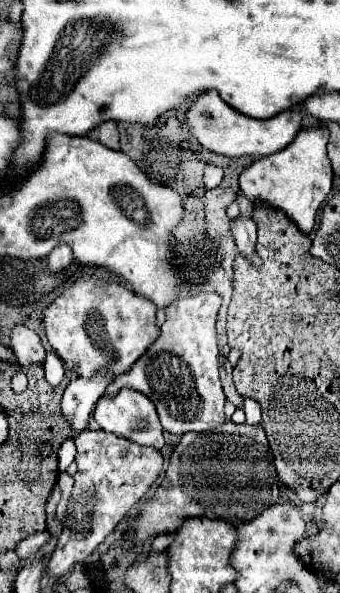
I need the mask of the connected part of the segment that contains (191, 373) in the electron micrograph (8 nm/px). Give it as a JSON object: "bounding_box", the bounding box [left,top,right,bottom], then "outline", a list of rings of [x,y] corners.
{"bounding_box":[104,292,226,434],"outline":[[[198,292],[172,302],[166,308],[166,322],[162,324],[160,338],[144,352],[144,356],[136,360],[134,368],[126,372],[126,376],[118,376],[112,384],[108,384],[104,396],[114,398],[122,388],[134,388],[142,392],[154,402],[160,416],[160,424],[170,434],[204,432],[220,426],[224,422],[224,402],[226,402],[220,384],[220,352],[216,344],[216,314],[220,304],[222,298],[216,292]]]}

